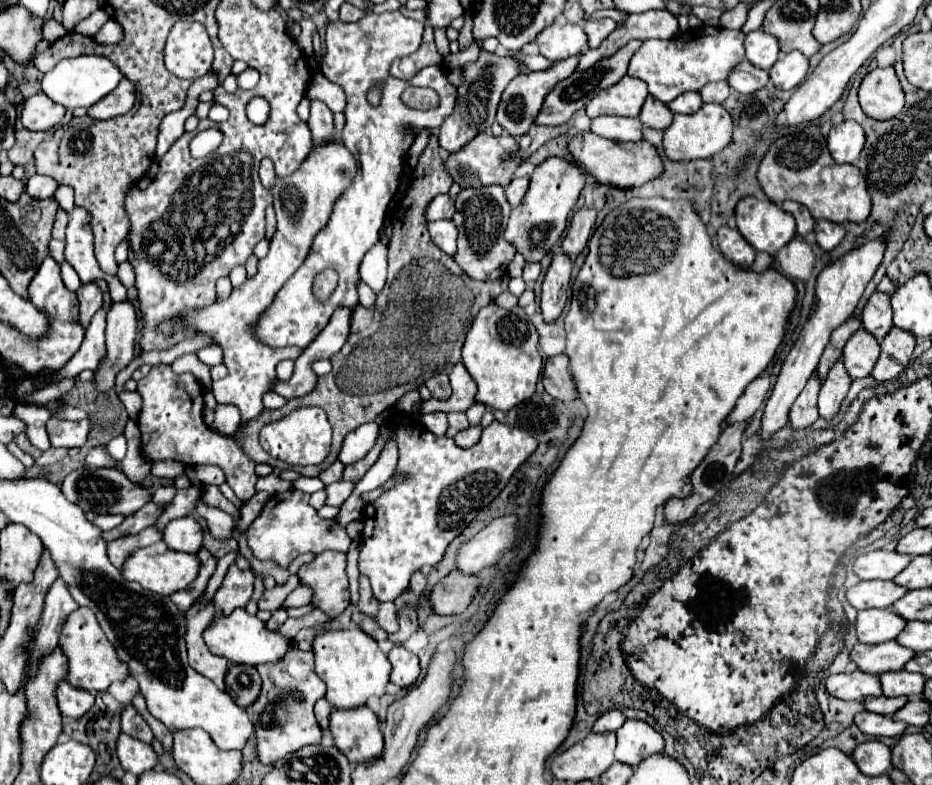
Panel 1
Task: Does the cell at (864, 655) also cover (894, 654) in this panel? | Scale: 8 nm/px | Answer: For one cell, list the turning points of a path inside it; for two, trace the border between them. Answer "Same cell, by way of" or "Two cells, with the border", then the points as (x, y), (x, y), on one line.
Same cell, by way of (875, 654)

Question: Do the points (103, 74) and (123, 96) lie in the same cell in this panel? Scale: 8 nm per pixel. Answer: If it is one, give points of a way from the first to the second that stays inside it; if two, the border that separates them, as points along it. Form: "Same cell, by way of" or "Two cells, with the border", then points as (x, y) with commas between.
Two cells, with the border (88, 110), (104, 97), (108, 97), (110, 92), (113, 92), (113, 90), (117, 89), (117, 86), (120, 86), (121, 80), (125, 79)

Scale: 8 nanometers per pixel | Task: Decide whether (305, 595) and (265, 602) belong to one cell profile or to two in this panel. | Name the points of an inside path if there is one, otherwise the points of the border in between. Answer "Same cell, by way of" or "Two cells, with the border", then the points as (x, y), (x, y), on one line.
Two cells, with the border (282, 607), (287, 596), (300, 585)

